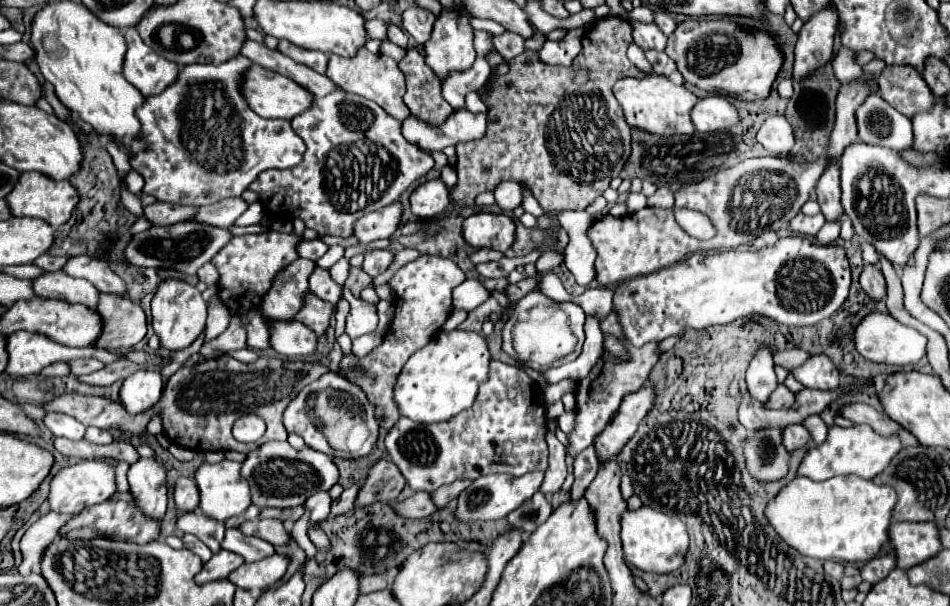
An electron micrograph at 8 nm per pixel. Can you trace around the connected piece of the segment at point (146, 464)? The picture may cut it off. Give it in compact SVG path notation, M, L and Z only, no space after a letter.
M141 458L129 468L129 492L145 516L163 520L167 508L167 486L165 468L159 460Z

